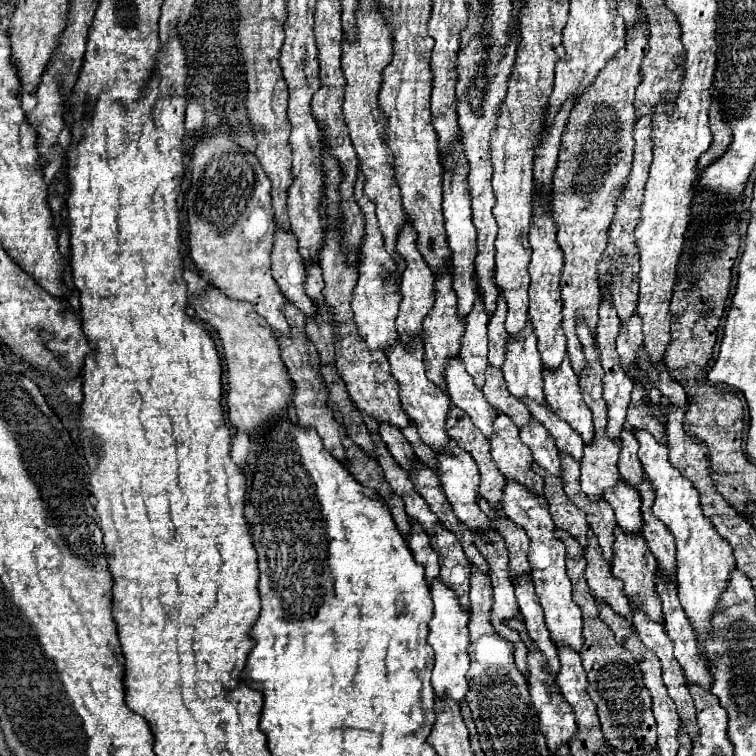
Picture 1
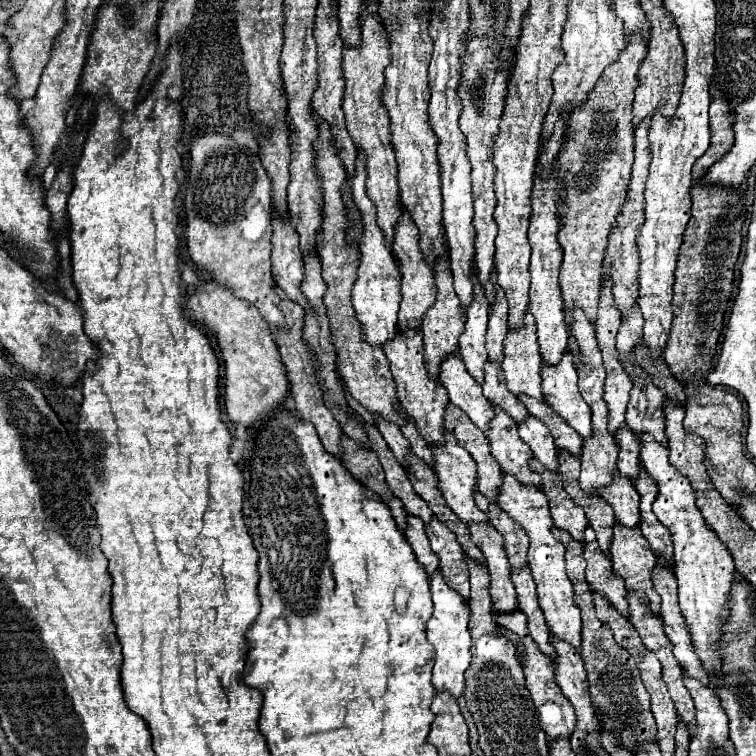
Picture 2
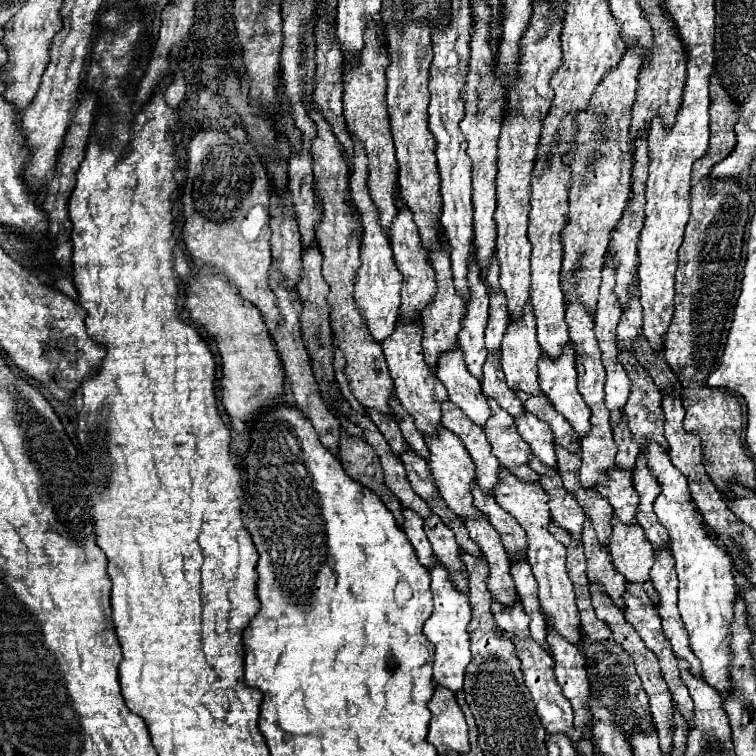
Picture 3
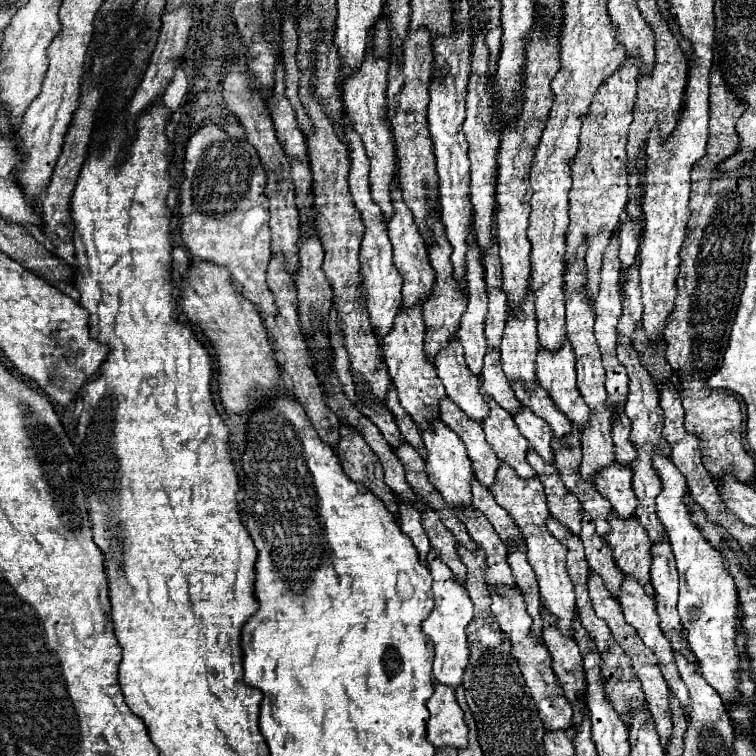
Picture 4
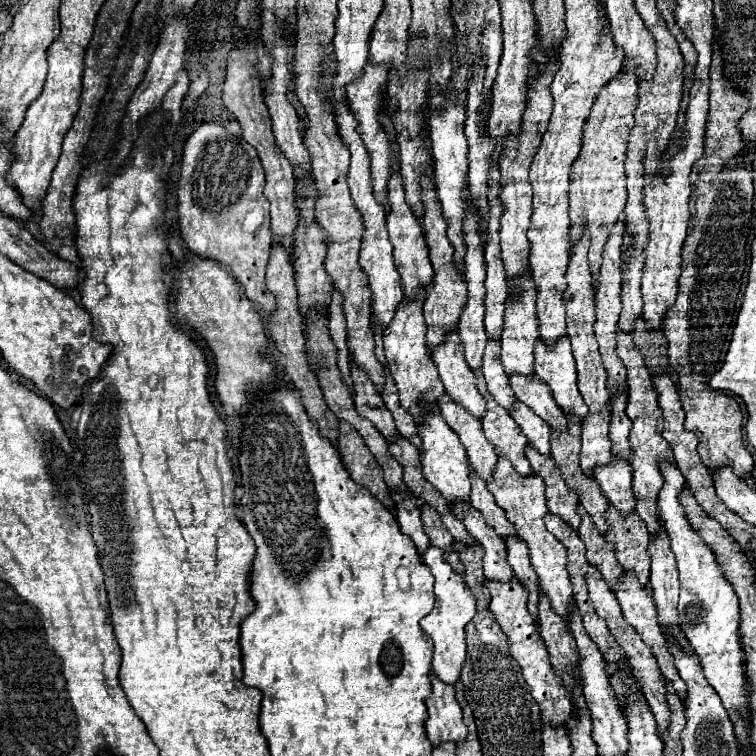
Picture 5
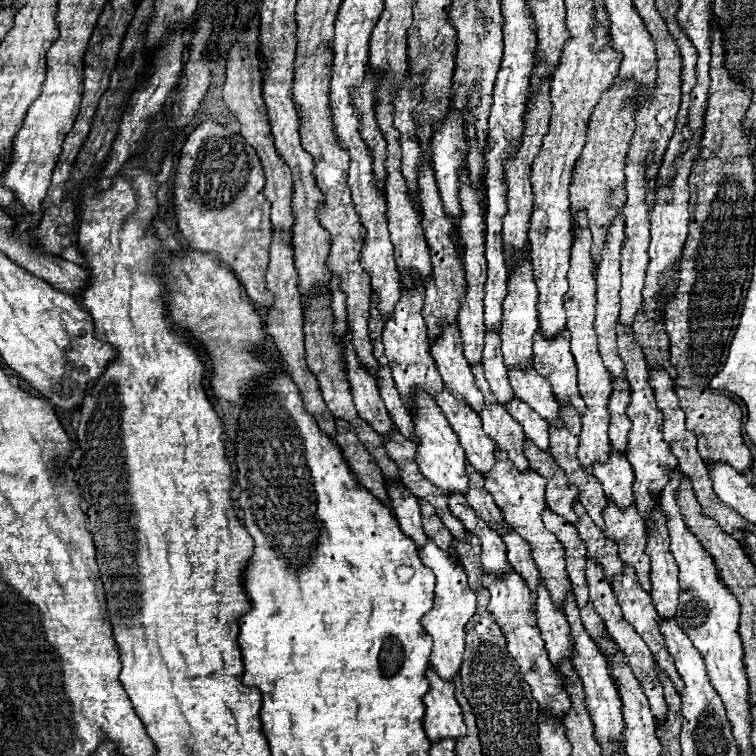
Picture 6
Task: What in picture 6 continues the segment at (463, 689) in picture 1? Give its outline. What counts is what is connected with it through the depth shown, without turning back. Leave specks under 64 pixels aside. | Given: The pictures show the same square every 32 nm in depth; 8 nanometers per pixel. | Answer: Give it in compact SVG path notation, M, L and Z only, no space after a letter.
M432 540L426 542L426 546L420 550L420 560L424 566L428 566L434 576L436 576L436 600L434 600L434 608L420 620L424 630L432 636L434 646L432 646L432 656L430 656L430 664L434 666L436 674L446 680L446 682L454 682L456 674L460 672L460 664L464 658L464 626L468 624L468 620L472 618L472 614L476 612L476 596L474 592L468 588L466 582L466 574L462 566L456 566L450 558L448 552L440 550L436 544L432 544Z

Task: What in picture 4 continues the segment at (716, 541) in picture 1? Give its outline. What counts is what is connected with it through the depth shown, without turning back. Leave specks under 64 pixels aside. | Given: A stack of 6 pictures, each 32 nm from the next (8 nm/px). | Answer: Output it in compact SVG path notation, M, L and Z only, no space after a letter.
M660 450L652 452L652 466L662 482L662 492L656 498L656 514L664 524L672 552L676 556L676 566L680 574L680 598L678 598L678 612L682 618L682 626L688 638L690 650L696 654L700 662L700 674L704 680L722 696L722 700L734 702L740 698L736 688L738 678L738 652L734 648L734 624L736 624L736 606L738 606L738 592L734 586L732 576L728 576L728 560L724 560L722 552L714 548L702 534L702 530L692 524L692 512L684 498L688 496L686 478L682 472L664 456Z

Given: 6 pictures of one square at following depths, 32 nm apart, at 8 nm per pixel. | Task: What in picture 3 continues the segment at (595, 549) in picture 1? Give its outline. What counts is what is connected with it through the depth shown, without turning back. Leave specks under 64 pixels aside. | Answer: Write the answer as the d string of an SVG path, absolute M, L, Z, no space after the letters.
M586 520L584 524L584 532L582 532L582 544L584 544L584 554L586 554L586 562L588 562L588 580L598 584L610 598L612 602L624 612L624 578L614 570L612 558L608 548L602 548L596 532L592 528L592 522Z

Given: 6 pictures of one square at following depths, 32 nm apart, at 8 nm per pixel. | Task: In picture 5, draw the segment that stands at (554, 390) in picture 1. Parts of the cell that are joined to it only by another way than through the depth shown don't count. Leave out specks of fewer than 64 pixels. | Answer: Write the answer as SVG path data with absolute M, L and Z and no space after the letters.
M568 336L560 338L556 346L546 346L540 340L536 342L536 362L534 372L540 380L552 390L556 404L576 416L580 422L588 416L588 406L584 404L578 388L576 388L576 366L572 348L568 344Z

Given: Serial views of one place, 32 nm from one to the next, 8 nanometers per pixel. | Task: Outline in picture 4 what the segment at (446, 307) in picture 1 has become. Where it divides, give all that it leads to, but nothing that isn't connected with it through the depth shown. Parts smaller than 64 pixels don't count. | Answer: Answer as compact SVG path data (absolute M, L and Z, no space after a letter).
M432 214L428 218L428 226L432 228L434 236L436 236L436 248L428 248L428 252L430 252L430 264L436 270L436 292L432 292L432 300L428 300L428 304L424 304L422 316L424 316L424 324L426 324L424 352L428 356L428 362L434 362L436 354L440 350L444 350L454 340L454 334L460 328L460 318L462 318L462 314L466 310L466 296L464 296L464 292L460 292L460 288L456 288L456 280L452 276L452 264L450 264L452 246L446 240L444 226L442 226L438 214Z

